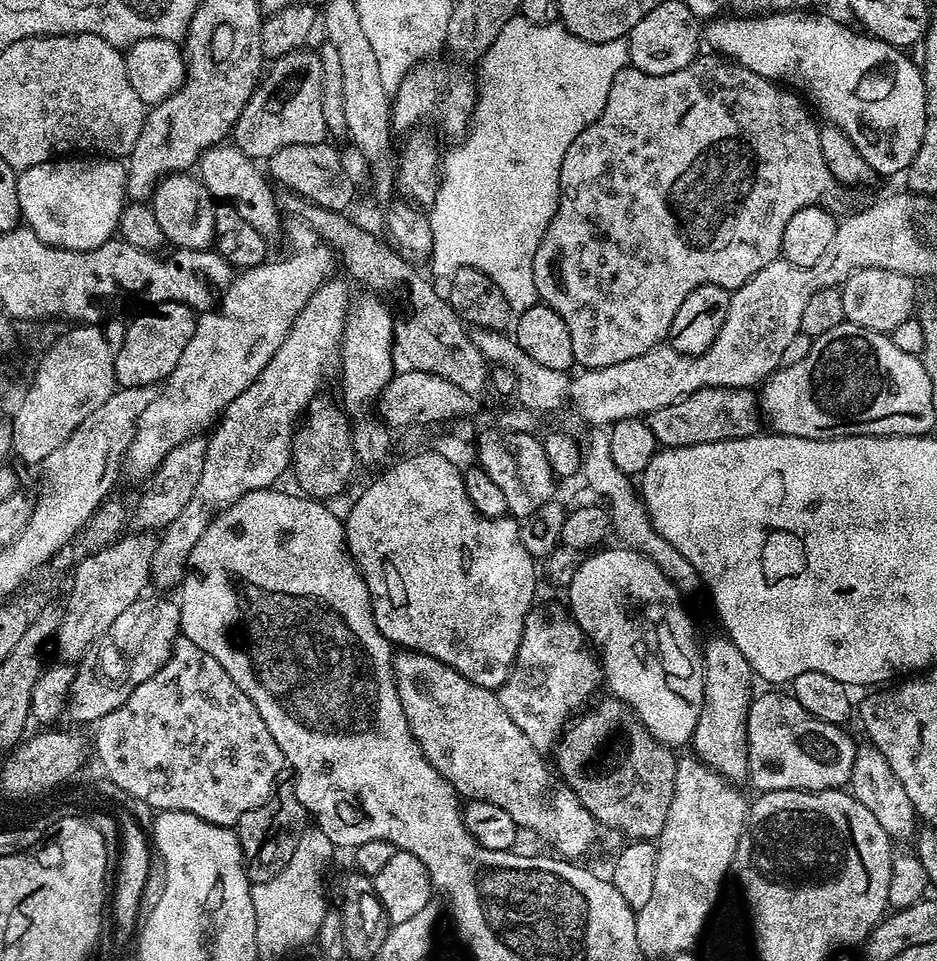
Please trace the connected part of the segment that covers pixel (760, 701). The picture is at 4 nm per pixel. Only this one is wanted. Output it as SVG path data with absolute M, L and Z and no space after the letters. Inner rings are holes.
M764 690L748 707L748 780L757 793L797 788L803 792L817 792L827 788L843 789L851 781L856 757L855 739L851 740L841 725L819 720L795 700L780 690Z

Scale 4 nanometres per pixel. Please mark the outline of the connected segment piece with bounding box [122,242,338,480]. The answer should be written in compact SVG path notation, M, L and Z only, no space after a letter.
M323 242L314 245L310 250L297 251L290 256L292 257L289 260L272 258L233 275L231 284L220 297L220 303L197 319L194 334L186 350L182 350L182 358L178 358L178 366L174 366L167 380L163 381L154 402L150 402L150 406L146 406L146 410L142 412L134 438L124 451L124 476L128 475L132 480L138 479L139 476L150 477L170 450L188 439L207 433L220 419L224 408L230 406L230 402L234 402L234 398L238 398L238 394L242 394L246 386L253 384L258 374L262 374L262 370L266 370L270 358L278 354L278 346L282 346L286 334L290 334L294 318L298 318L302 306L306 306L318 286L324 284L325 280L333 279L335 272L332 271L338 268L337 253Z

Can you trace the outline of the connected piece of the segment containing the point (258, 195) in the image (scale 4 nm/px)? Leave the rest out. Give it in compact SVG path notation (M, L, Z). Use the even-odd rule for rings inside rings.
M225 142L204 151L198 161L199 168L198 178L211 196L217 201L232 204L234 210L238 210L238 214L242 214L242 218L246 218L246 222L250 222L250 226L258 230L258 234L272 238L279 230L282 209L278 203L278 196L275 191L272 193L273 185L257 161L242 154L242 150L238 150L231 143Z

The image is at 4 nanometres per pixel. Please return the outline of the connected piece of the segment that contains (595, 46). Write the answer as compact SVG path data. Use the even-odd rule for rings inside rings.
M515 15L505 22L501 32L489 49L479 57L480 76L478 72L478 95L476 106L472 109L470 127L466 135L459 141L460 144L448 157L442 160L442 175L439 177L439 188L436 197L427 213L432 231L432 254L430 265L440 276L451 277L458 268L476 268L486 274L502 290L506 302L511 306L513 313L519 314L530 310L530 306L538 303L536 287L534 286L534 254L538 254L538 246L554 218L560 205L560 175L562 174L562 158L566 158L566 150L570 150L570 142L586 130L602 114L606 106L606 98L610 98L610 82L614 82L614 74L618 70L629 67L627 39L611 40L610 42L586 42L574 34L570 34L563 24L535 24L525 16Z

